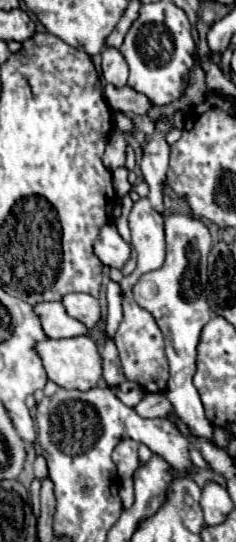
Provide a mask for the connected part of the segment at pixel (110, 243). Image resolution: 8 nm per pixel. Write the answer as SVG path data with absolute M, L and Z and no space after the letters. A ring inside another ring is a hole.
M112 223L102 227L94 251L104 265L116 267L116 269L122 269L130 259L130 245L118 235L116 225Z

